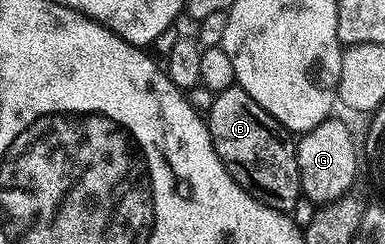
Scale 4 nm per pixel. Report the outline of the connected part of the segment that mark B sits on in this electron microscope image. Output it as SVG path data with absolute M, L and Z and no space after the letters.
M238 84L227 90L220 90L214 95L211 102L211 111L206 111L205 121L211 133L211 143L217 152L217 156L225 164L225 168L241 184L243 190L247 190L265 205L275 210L291 212L301 197L299 189L299 169L297 168L297 142L292 131L286 130L278 120L269 116L253 96L249 96Z

